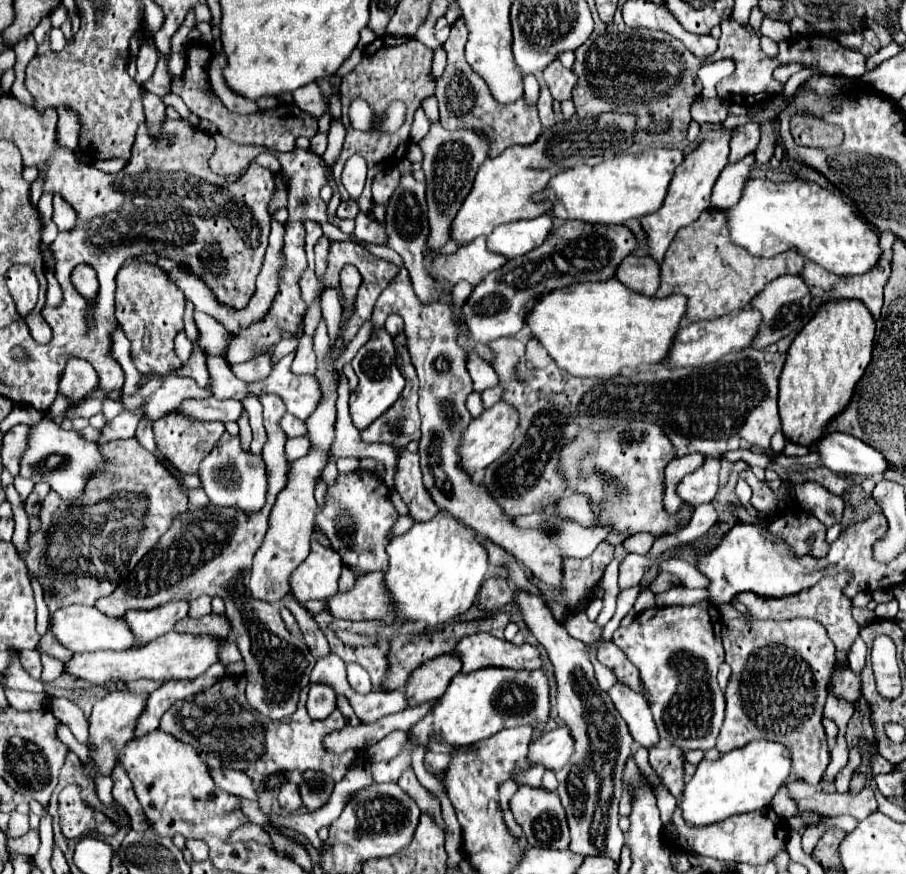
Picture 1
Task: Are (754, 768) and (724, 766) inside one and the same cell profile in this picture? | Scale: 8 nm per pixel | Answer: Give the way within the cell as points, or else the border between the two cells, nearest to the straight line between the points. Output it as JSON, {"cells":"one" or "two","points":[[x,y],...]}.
{"cells":"one","points":[[739,765]]}

